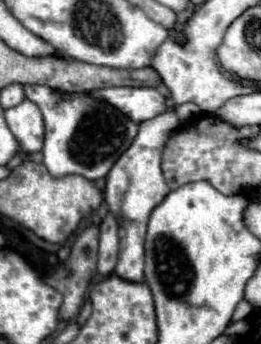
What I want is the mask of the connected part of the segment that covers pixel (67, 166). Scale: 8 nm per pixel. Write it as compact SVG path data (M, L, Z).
M27 85L25 95L29 101L37 103L43 113L43 163L53 177L83 175L89 181L105 177L105 173L113 167L113 161L117 161L117 157L125 153L125 149L129 149L131 141L139 131L139 125L133 123L125 113L97 99L93 93L67 93L67 97L63 97L63 91L51 89L47 85Z

